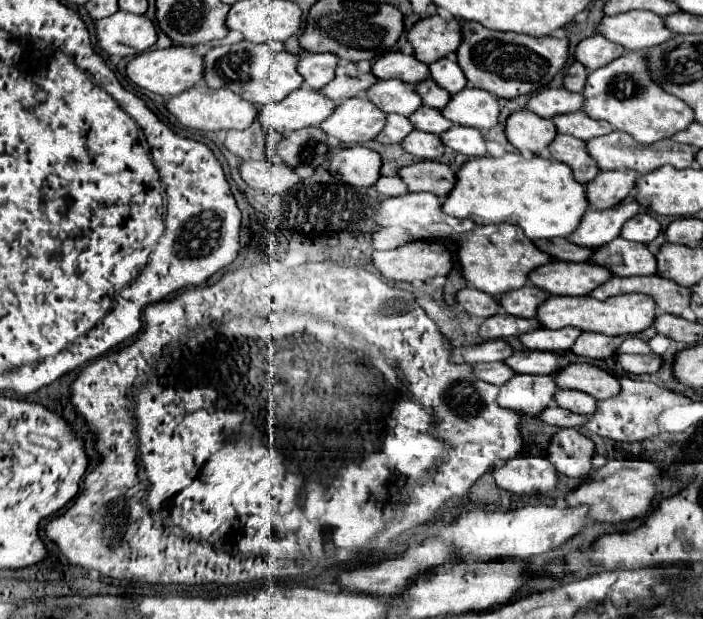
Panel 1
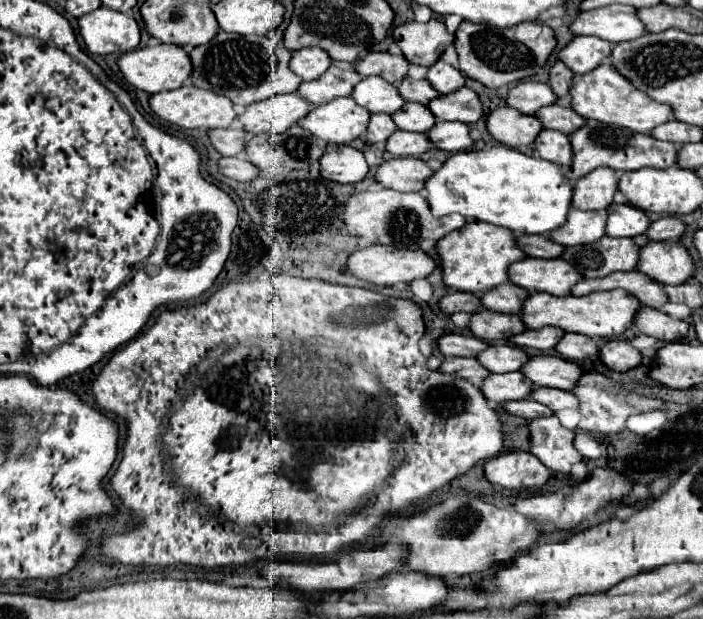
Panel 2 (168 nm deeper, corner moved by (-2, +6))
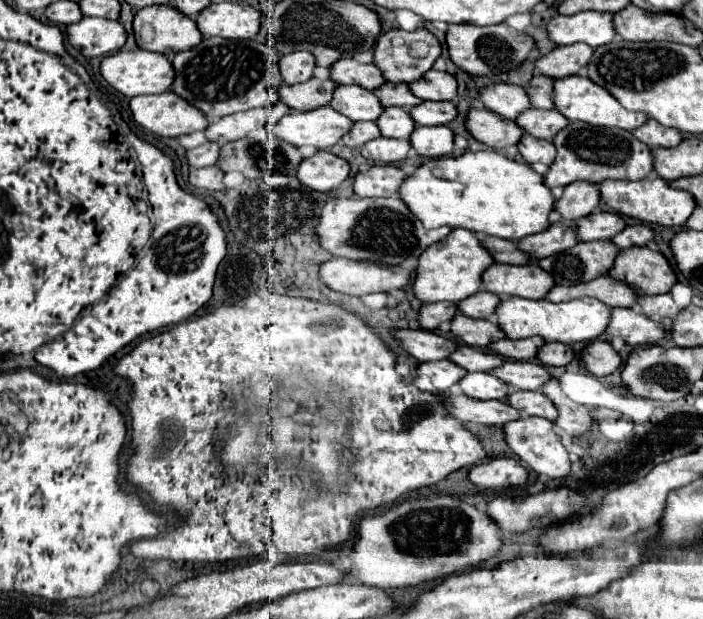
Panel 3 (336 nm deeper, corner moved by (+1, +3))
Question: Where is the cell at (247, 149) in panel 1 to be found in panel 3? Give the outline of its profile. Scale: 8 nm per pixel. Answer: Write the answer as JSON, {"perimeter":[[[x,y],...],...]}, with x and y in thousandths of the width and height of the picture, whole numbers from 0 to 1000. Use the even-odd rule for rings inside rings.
{"perimeter":[[[296,228],[296,231],[290,231],[290,234],[279,237],[279,241],[265,244],[265,260],[267,260],[270,270],[279,270],[279,273],[299,270],[299,267],[304,267],[310,260],[310,244],[313,244],[310,234]]]}

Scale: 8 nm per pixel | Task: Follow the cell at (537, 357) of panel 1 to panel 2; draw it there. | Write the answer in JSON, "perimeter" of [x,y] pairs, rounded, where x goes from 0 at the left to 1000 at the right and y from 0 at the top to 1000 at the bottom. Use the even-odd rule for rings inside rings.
{"perimeter":[[[701,556],[690,569],[684,569],[679,582],[698,601],[730,601],[741,598],[750,588],[750,582],[755,582],[755,575],[738,559]]]}

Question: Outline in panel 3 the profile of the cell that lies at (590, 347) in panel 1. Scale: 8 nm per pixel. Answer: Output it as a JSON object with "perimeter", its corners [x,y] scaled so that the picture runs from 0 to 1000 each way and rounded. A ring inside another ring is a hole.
{"perimeter":[[[774,554],[765,564],[762,580],[771,590],[808,590],[817,580],[817,570],[814,570],[811,557],[802,557],[802,554]]]}

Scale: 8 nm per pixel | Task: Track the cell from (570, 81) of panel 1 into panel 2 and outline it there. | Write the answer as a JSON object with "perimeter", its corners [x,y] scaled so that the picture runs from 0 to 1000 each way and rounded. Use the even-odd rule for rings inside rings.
{"perimeter":[[[789,100],[789,107],[784,110],[781,116],[781,136],[787,142],[787,149],[801,158],[809,152],[809,142],[812,142],[812,126],[818,120],[812,113],[807,113],[807,107],[801,107],[798,100]]]}

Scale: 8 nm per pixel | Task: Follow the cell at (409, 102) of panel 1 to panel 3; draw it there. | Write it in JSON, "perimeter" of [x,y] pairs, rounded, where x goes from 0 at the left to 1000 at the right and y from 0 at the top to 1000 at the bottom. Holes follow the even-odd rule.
{"perimeter":[[[509,137],[478,141],[467,170],[501,195],[535,195],[535,189],[543,183],[535,153]]]}

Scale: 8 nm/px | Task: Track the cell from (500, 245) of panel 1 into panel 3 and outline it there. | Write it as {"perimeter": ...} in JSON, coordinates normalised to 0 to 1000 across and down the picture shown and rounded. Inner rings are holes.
{"perimeter":[[[643,370],[640,380],[617,396],[612,396],[595,418],[592,451],[586,457],[586,473],[600,489],[623,489],[623,486],[646,486],[683,470],[686,441],[700,428],[700,412],[686,399],[677,376],[663,370]]]}

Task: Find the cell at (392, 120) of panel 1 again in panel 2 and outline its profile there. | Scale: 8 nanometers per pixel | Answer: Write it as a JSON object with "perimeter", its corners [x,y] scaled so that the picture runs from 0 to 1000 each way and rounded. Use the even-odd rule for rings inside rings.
{"perimeter":[[[531,184],[528,197],[522,204],[522,229],[545,233],[562,210],[565,210],[562,197],[556,197],[553,184]]]}

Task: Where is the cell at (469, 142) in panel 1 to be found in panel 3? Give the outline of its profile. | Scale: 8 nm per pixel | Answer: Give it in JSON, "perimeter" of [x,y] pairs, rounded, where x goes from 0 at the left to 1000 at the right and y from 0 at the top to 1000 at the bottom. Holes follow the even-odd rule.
{"perimeter":[[[634,202],[592,205],[580,228],[583,228],[586,241],[603,257],[640,250],[646,241],[646,215]]]}

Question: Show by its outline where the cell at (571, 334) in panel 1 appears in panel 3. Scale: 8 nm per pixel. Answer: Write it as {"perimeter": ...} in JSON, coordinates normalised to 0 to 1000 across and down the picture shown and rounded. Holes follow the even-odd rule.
{"perimeter":[[[751,544],[751,548],[711,548],[697,557],[697,567],[703,567],[711,577],[734,580],[734,583],[757,583],[774,551],[768,544]]]}

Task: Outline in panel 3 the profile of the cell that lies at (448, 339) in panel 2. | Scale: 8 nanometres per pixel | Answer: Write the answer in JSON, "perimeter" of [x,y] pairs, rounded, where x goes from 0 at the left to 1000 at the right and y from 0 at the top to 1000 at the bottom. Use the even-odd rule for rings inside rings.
{"perimeter":[[[566,532],[566,535],[558,535],[558,541],[569,551],[572,564],[592,583],[637,580],[637,574],[649,564],[649,554],[643,548],[634,548],[629,541],[620,541],[603,532],[595,532],[595,535]]]}

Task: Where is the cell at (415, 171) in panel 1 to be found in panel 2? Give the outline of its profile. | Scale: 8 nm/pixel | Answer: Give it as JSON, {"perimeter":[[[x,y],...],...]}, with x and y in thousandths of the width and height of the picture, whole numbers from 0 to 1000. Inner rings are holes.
{"perimeter":[[[579,252],[579,255],[556,255],[548,258],[536,271],[536,294],[548,304],[559,304],[568,310],[596,310],[602,307],[602,294],[616,281],[605,258]]]}

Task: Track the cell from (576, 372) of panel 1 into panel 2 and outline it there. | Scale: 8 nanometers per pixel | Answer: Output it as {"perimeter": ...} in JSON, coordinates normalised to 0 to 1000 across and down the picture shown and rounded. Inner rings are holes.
{"perimeter":[[[758,575],[741,601],[761,620],[781,627],[812,630],[821,624],[824,611],[835,601],[824,585],[801,582],[795,575]]]}

